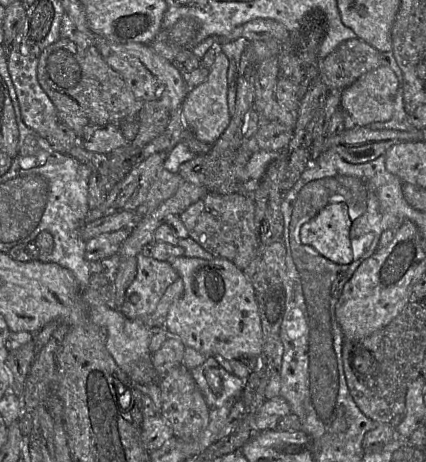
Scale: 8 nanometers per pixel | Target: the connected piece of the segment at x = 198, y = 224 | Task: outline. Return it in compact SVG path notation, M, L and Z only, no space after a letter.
M208 193L180 214L189 237L214 257L231 261L241 270L261 252L260 231L255 223L255 202L251 194Z

